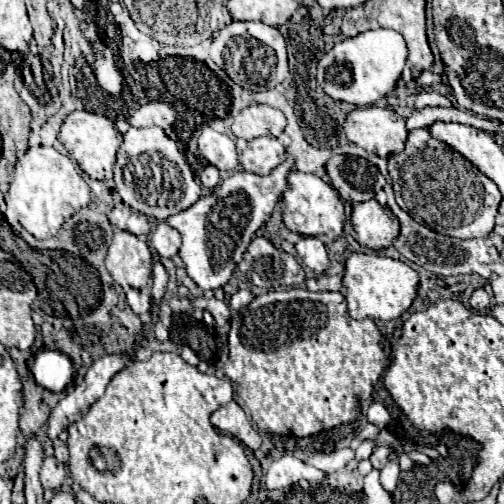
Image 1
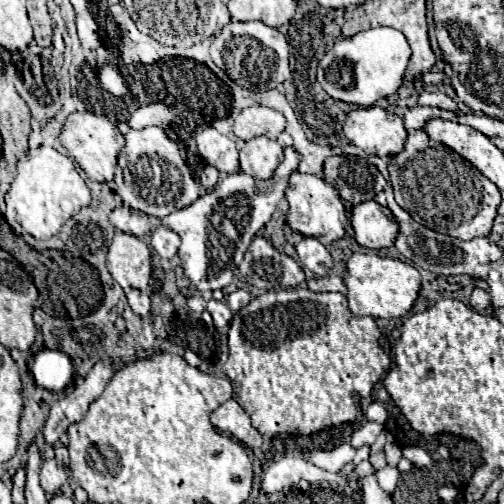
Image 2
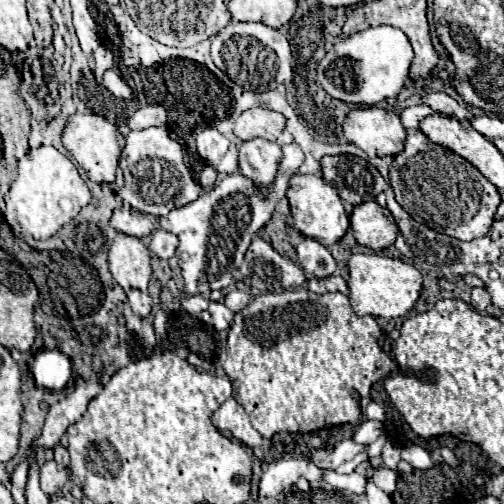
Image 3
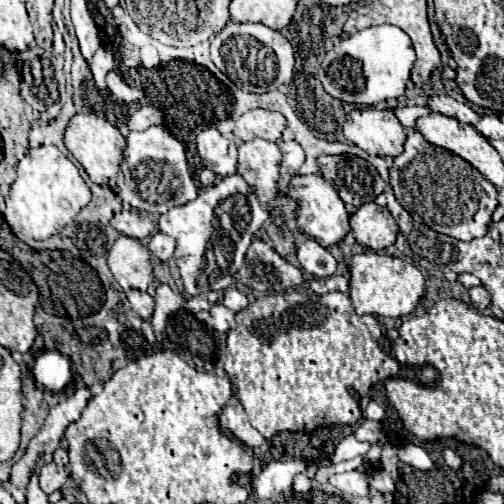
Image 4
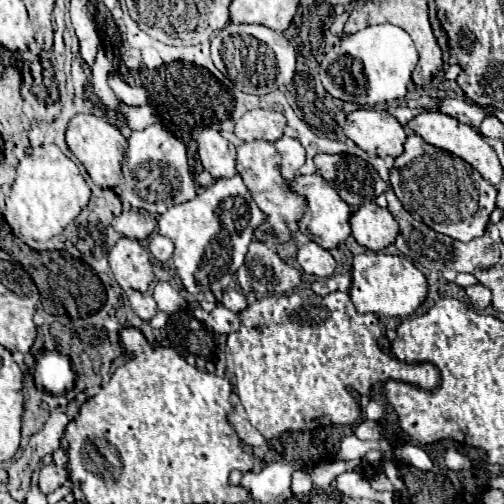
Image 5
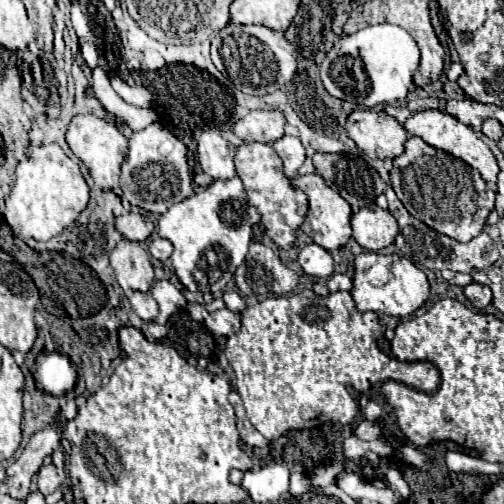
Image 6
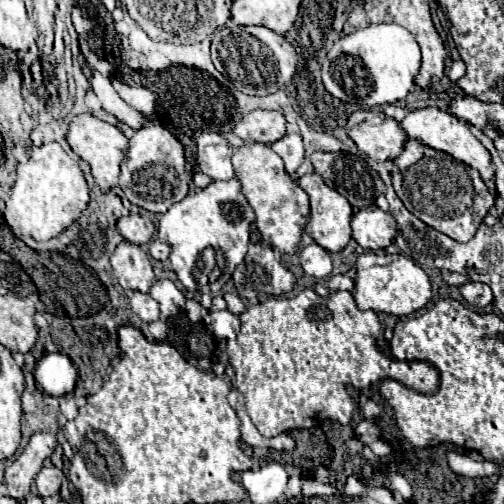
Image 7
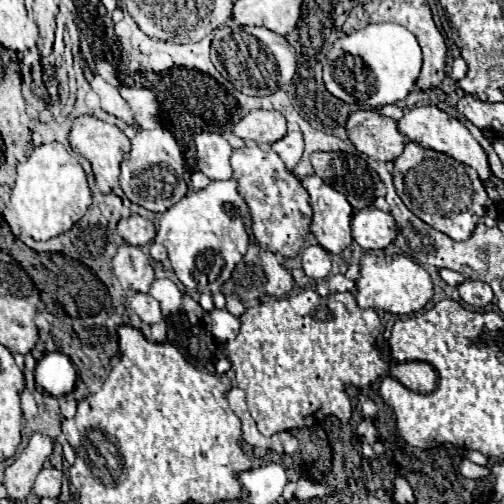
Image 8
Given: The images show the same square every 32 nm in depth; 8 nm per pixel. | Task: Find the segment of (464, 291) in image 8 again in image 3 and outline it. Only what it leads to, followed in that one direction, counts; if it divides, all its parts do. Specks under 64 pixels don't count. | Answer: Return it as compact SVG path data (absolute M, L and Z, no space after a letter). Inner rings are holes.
M472 288L472 306L478 312L486 312L486 308L490 306L490 294L484 288Z

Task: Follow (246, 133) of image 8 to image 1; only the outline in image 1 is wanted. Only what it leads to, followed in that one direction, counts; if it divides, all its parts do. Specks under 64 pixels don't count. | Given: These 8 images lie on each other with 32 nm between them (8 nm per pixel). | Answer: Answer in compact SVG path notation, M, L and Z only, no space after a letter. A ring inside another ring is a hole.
M254 104L254 106L244 108L232 124L234 136L244 138L244 140L252 140L258 136L278 138L284 132L284 128L286 128L284 114L264 104Z

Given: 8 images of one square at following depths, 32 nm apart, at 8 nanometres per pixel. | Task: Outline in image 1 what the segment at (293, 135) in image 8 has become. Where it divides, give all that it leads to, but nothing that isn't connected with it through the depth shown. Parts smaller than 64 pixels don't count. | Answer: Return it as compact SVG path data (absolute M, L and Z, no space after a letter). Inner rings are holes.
M286 154L286 160L268 176L256 176L244 170L234 172L232 176L222 180L208 196L202 196L184 212L172 214L168 216L168 220L164 220L168 226L180 232L182 246L178 254L184 262L186 274L198 288L216 290L224 288L230 282L252 236L272 216L274 206L282 200L290 170L294 170L294 158L292 154Z

